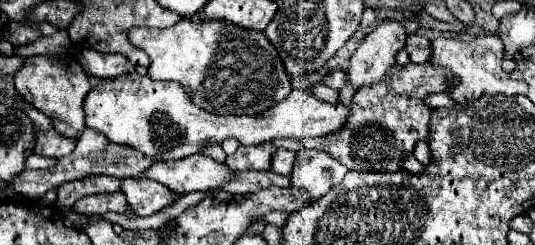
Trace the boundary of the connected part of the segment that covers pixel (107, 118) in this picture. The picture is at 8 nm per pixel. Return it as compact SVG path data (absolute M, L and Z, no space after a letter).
M139 73L101 79L101 83L87 93L83 111L87 127L103 133L111 143L129 145L157 161L183 159L201 153L201 147L207 141L221 143L225 137L235 137L241 145L257 145L275 137L323 137L343 129L349 117L349 105L321 101L307 89L293 89L285 101L279 101L255 117L221 117L197 109L181 85L155 81L149 75Z

